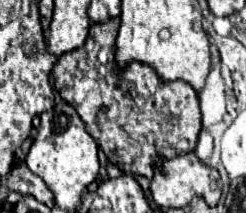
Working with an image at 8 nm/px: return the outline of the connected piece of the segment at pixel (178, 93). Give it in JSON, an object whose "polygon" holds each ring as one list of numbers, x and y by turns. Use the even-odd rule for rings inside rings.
{"polygon":[[119,17,107,23,93,23,89,29,89,37,81,49,75,49,71,53,65,53,59,57,59,61,53,67,53,85,57,93,79,113,79,117,85,123,85,129,89,135,99,143,107,159,117,165,125,173,133,175,145,175,147,179,153,177,153,163,159,161,159,157,173,159,177,155,185,155,195,151,197,137,201,131,201,111,199,111,199,99,191,85,185,81,173,81,163,83,153,69,143,67,141,63,131,63,121,77,117,77,115,61,113,61,113,45,117,39,119,29]]}

